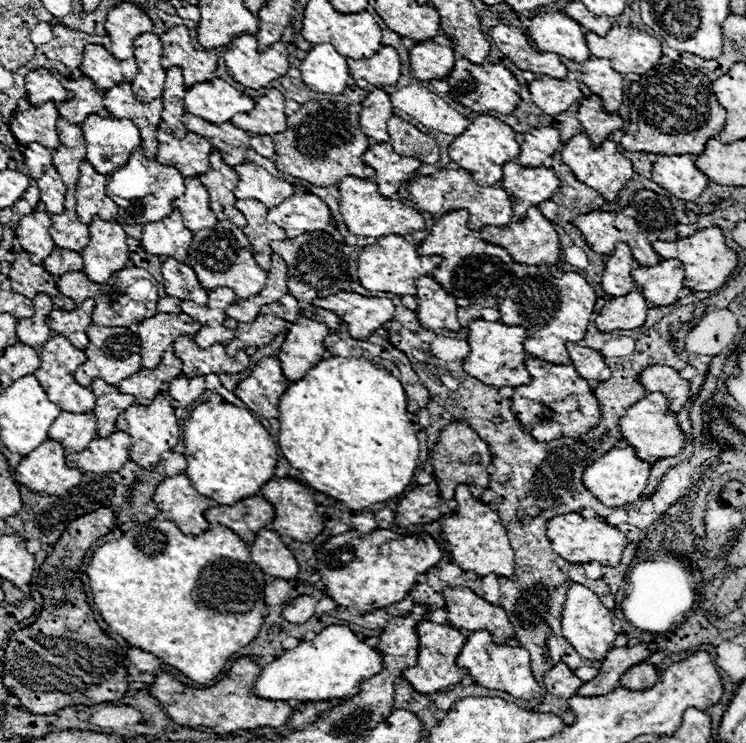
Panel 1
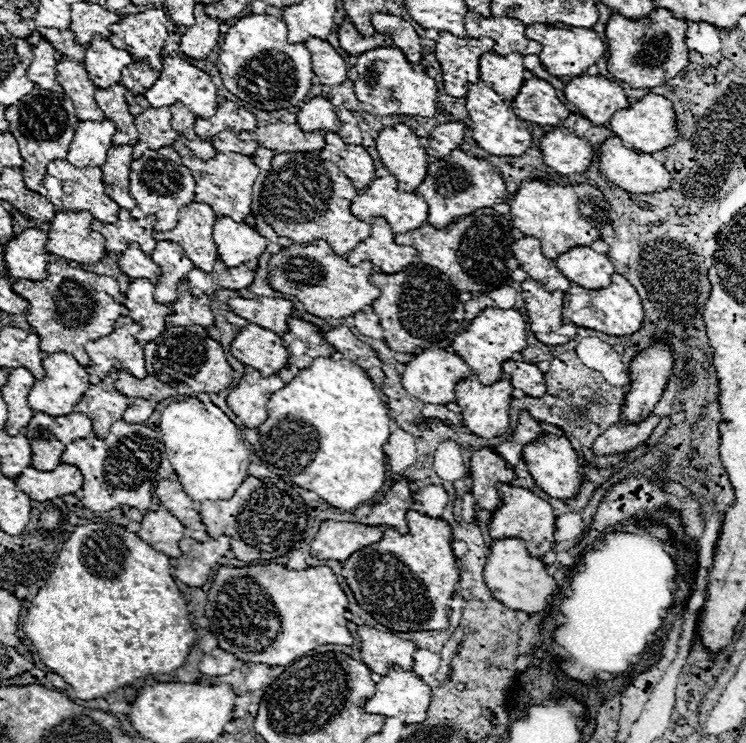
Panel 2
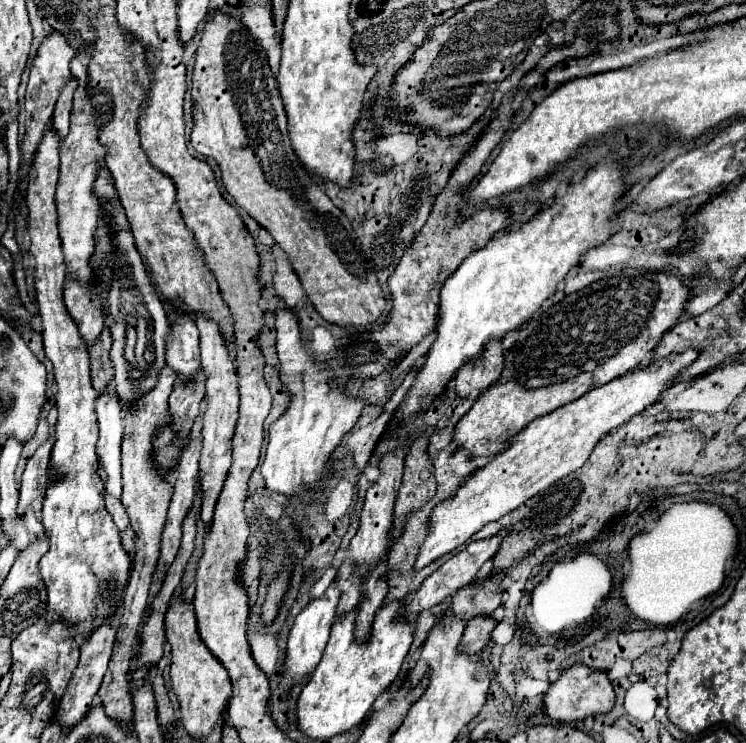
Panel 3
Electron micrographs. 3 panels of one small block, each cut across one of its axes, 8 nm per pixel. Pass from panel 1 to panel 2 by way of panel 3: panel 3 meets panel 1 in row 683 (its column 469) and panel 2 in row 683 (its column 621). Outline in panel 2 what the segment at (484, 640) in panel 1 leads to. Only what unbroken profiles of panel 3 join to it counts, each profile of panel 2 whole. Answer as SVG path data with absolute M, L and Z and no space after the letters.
M390 668L376 684L374 696L366 702L366 712L382 714L386 718L402 716L406 724L424 722L432 690L412 670Z

